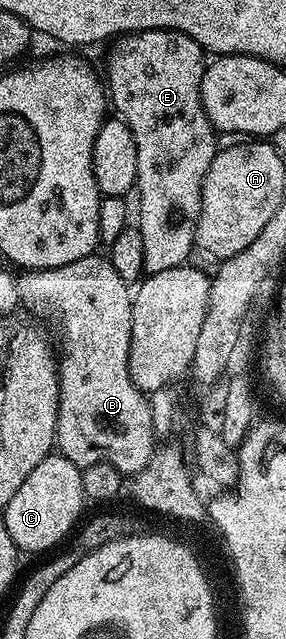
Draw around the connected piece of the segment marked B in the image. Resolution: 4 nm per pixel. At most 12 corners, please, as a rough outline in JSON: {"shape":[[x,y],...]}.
{"shape":[[93,253],[25,270],[60,326],[56,447],[137,475],[158,446],[136,388],[130,285]]}

